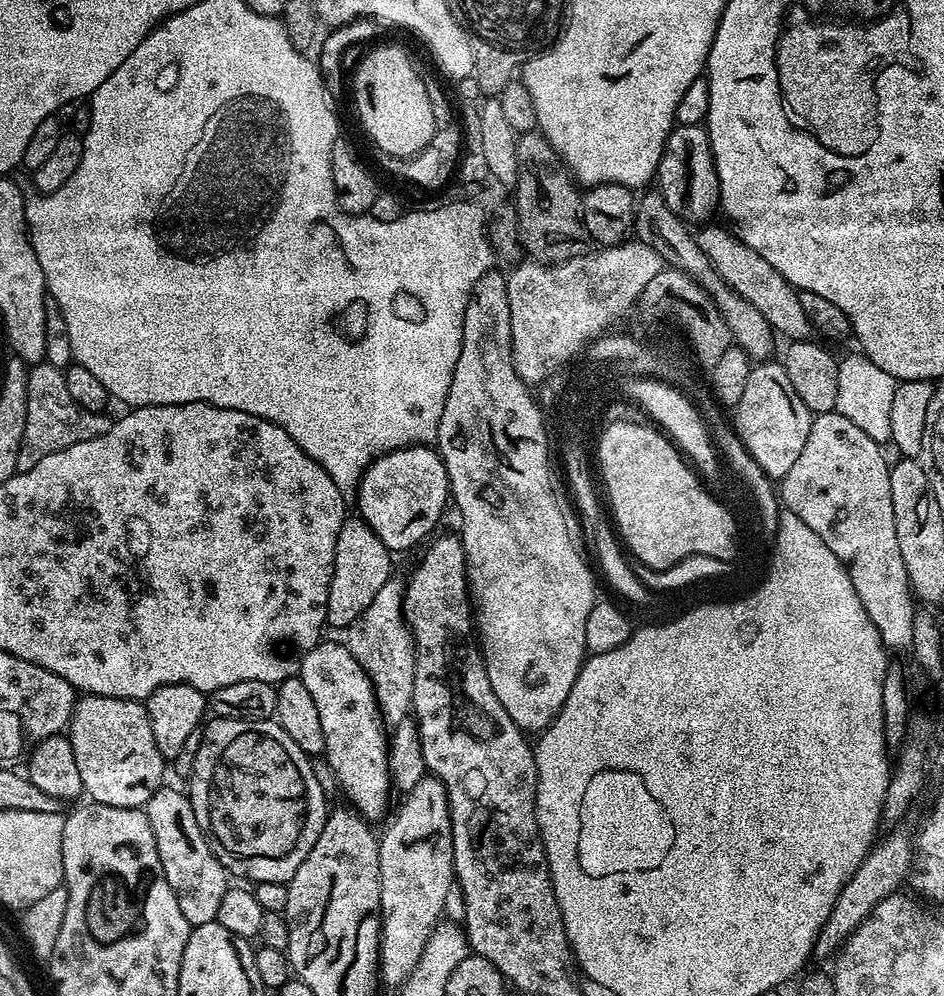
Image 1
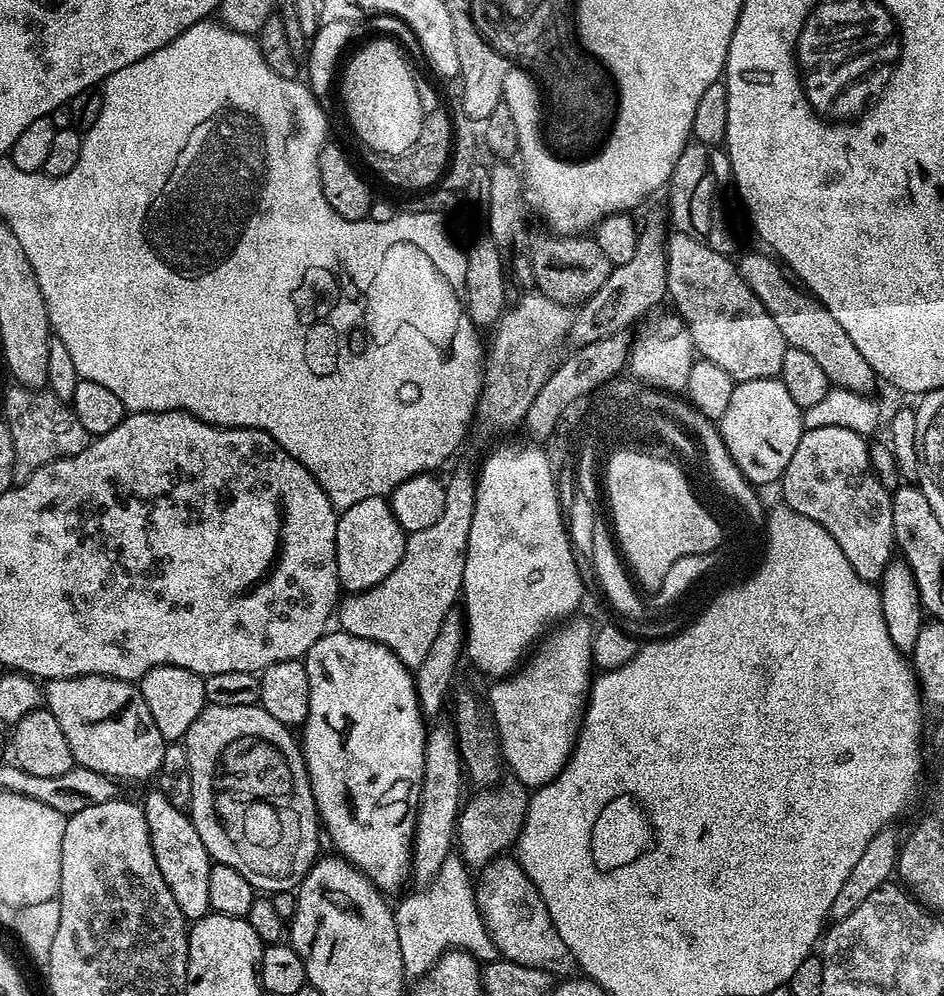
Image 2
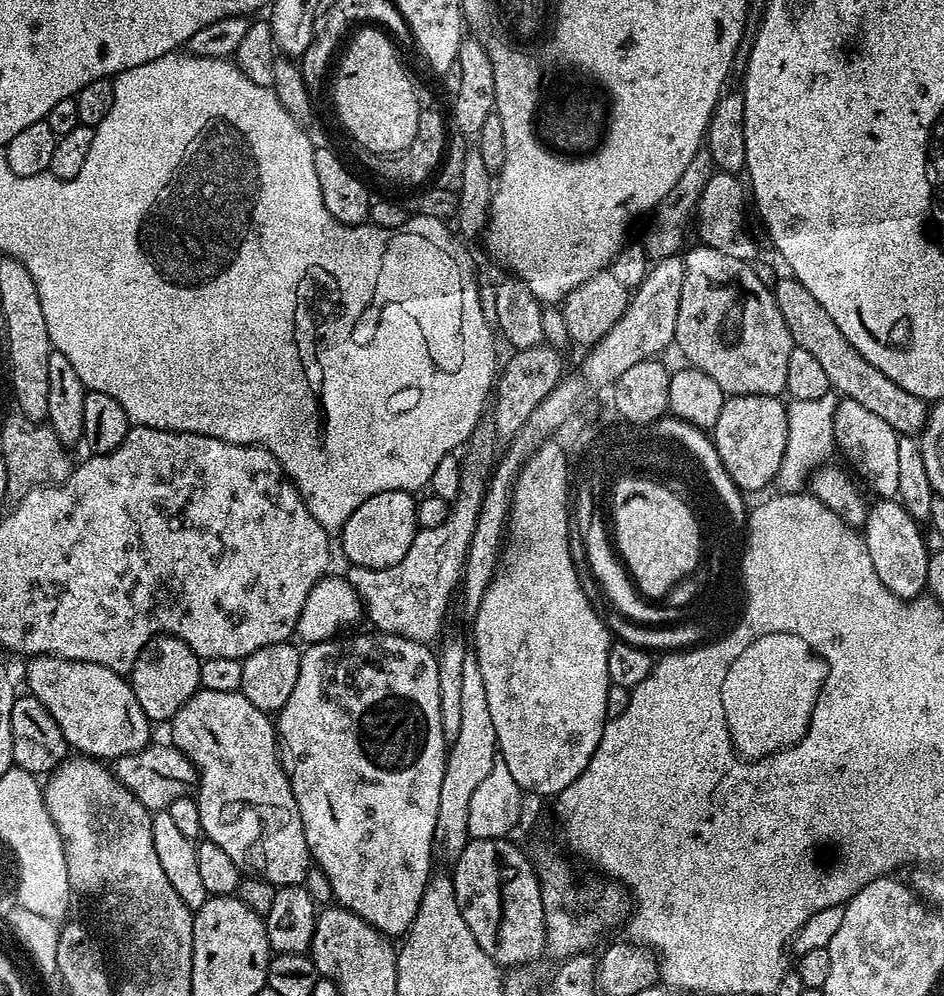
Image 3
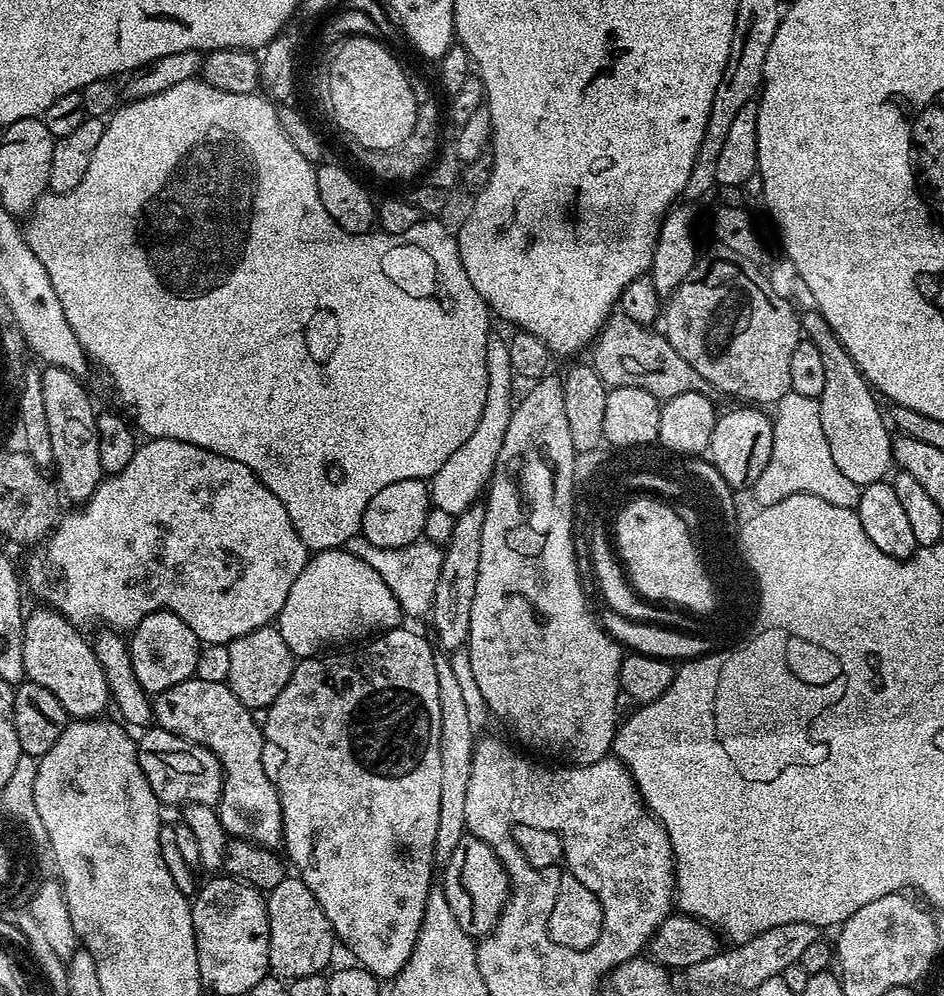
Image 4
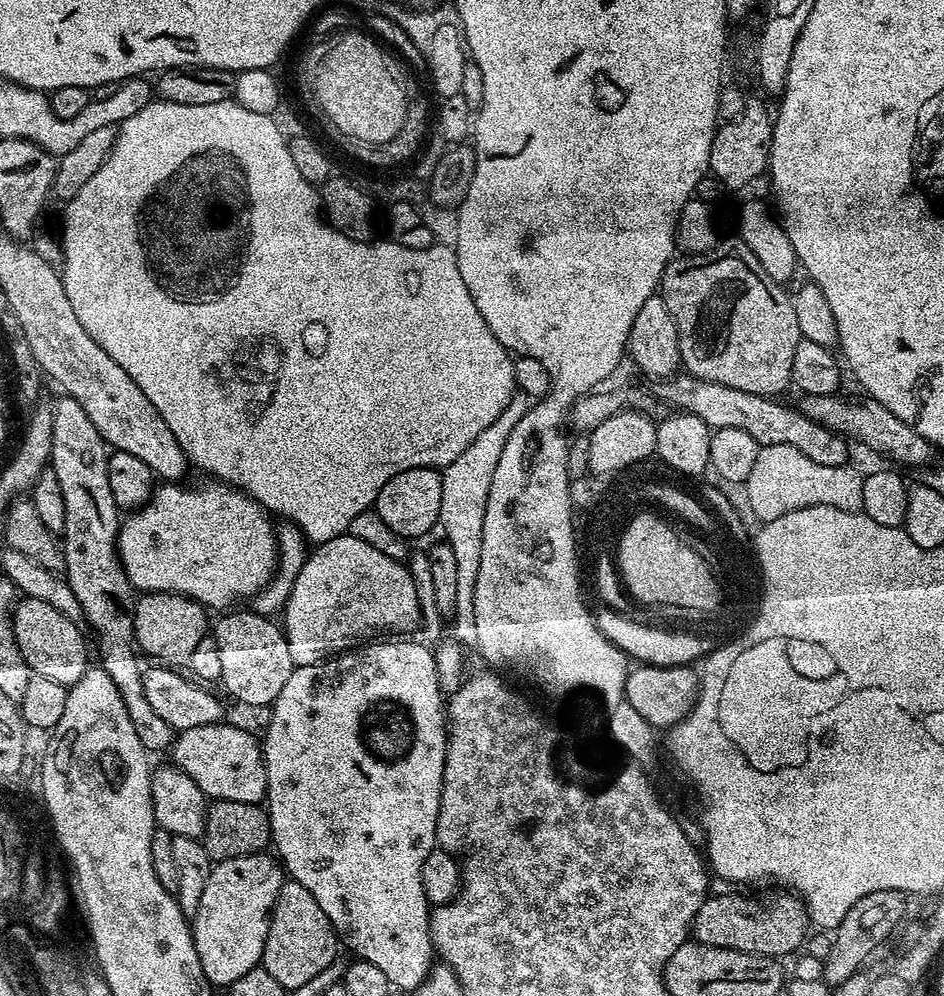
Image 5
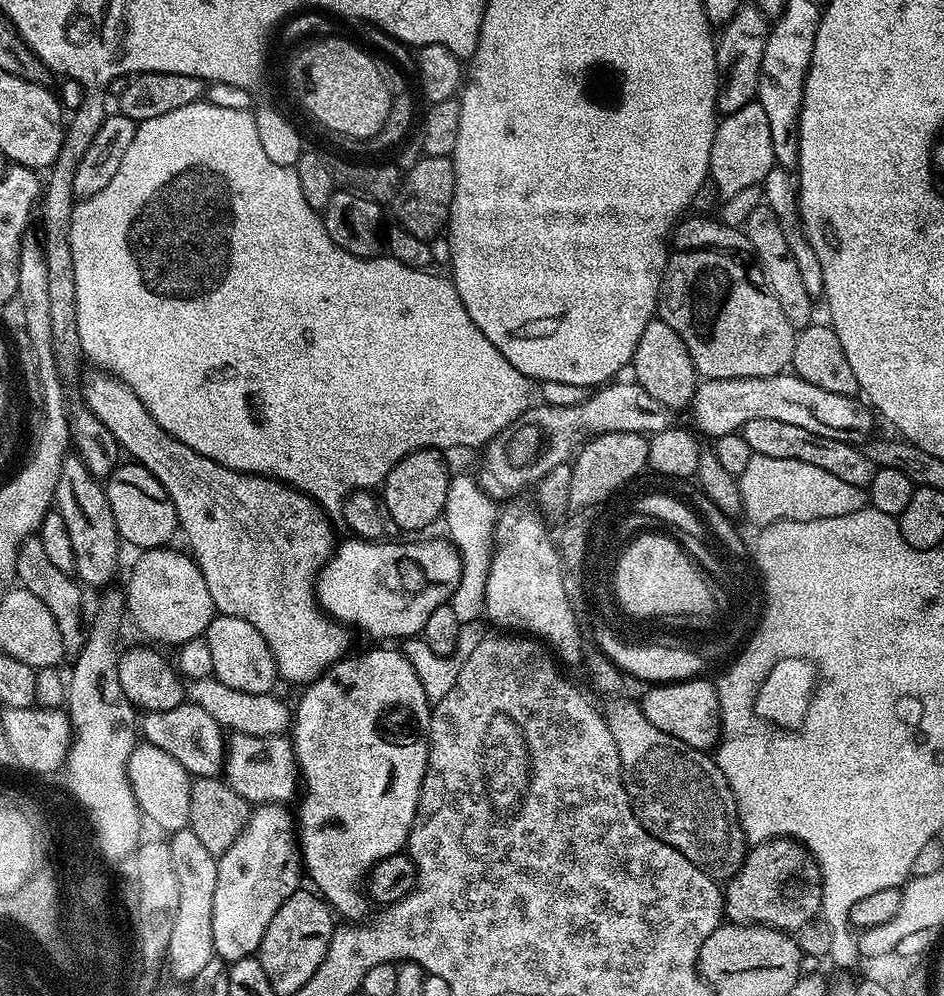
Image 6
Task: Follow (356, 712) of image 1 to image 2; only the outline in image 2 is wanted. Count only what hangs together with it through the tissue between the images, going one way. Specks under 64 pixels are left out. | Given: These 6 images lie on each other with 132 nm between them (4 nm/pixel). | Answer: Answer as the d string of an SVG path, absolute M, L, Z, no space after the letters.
M343 630L325 631L324 635L310 646L310 650L302 658L306 666L306 674L310 678L310 710L306 714L302 725L302 751L304 753L304 765L308 771L310 790L314 794L316 803L316 815L323 831L332 839L332 844L337 853L345 860L355 864L357 870L368 879L372 885L385 894L396 892L410 876L412 862L412 835L416 833L416 807L420 801L420 783L422 782L422 770L424 769L424 747L428 737L426 717L420 710L420 700L416 697L413 673L396 655L379 644L358 638L354 634Z

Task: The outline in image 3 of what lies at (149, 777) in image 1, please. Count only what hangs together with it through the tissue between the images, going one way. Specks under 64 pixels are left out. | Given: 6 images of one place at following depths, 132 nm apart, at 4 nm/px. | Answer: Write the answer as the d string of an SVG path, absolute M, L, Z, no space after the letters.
M34 656L24 668L27 691L50 710L69 749L105 762L140 752L153 739L153 725L146 718L131 683L106 666L57 656Z

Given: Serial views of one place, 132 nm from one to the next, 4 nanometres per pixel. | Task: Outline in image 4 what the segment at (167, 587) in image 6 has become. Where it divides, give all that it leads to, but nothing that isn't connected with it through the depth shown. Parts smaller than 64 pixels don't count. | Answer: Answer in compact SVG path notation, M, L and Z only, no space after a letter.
M155 612L146 614L138 626L131 629L128 653L132 656L134 678L143 686L144 691L155 694L178 686L178 682L195 677L198 666L198 654L202 645L200 640L173 612Z

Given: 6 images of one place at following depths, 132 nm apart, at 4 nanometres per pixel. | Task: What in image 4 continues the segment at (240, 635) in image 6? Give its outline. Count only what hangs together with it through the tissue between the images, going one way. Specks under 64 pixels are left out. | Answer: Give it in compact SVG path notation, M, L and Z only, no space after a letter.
M276 626L259 628L250 634L242 634L242 638L231 640L227 645L230 654L230 674L226 681L228 687L247 708L267 709L278 698L278 694L282 694L286 682L290 682L292 677L294 657L283 642L282 634Z

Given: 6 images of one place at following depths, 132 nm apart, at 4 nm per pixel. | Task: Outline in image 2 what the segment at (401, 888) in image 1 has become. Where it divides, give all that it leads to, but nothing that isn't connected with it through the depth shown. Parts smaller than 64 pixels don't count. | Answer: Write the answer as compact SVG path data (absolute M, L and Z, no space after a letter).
M451 723L431 725L424 747L420 801L416 807L416 833L412 835L410 876L413 881L432 880L434 874L438 874L438 866L442 866L444 859L453 851L457 816L462 807L460 790L466 782L465 772L456 743L455 727Z

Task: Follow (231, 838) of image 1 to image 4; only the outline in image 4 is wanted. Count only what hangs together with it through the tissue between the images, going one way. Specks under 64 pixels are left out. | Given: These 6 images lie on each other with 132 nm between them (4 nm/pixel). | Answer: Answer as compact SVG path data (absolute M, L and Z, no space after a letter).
M198 679L183 680L178 682L178 686L170 686L170 690L162 690L161 692L155 693L154 699L152 700L152 715L154 717L155 723L159 727L164 728L170 734L178 734L178 738L186 738L190 742L194 742L198 746L206 746L212 751L218 758L218 762L224 770L224 789L220 795L220 802L218 805L218 815L225 832L228 833L229 837L249 840L252 844L259 844L261 848L268 848L271 850L276 850L281 847L283 832L281 830L281 814L280 814L280 804L277 802L276 787L270 782L270 778L266 774L266 770L262 766L262 746L264 745L264 733L262 731L261 725L258 720L255 720L253 709L247 708L245 704L239 700L232 689L228 687L225 682L202 682Z

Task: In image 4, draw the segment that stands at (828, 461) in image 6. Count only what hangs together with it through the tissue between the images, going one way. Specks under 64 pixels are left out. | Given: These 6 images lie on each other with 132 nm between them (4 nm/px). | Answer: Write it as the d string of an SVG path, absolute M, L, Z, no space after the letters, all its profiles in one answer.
M613 311L609 316L590 348L590 363L609 389L638 386L638 390L654 394L661 402L678 398L678 394L704 392L706 385L702 374L698 374L698 370L694 370L694 366L670 346L664 335L652 331L656 330L634 322L634 318L622 311Z

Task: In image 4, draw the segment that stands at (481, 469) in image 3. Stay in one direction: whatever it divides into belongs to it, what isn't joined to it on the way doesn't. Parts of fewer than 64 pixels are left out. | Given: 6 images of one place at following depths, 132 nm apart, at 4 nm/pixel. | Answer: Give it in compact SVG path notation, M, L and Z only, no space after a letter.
M357 534L345 542L343 549L356 555L362 562L366 562L366 565L372 566L378 572L382 581L390 588L393 597L397 599L398 606L405 617L427 617L431 613L434 585L438 582L438 570L442 570L444 557L444 549L441 545L431 544L429 540L421 538L410 546L379 548L371 544L366 537Z

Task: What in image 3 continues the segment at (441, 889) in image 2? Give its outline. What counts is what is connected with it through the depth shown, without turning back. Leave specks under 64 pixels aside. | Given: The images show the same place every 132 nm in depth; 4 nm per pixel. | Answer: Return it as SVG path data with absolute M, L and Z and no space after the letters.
M472 652L465 653L462 662L461 683L461 719L458 738L446 748L446 763L442 774L442 786L438 794L438 818L436 819L435 847L440 848L449 858L462 854L470 839L467 830L469 821L470 798L474 790L491 773L494 758L498 755L496 731L490 715L490 706L486 699L486 688L483 685L482 672L477 658Z

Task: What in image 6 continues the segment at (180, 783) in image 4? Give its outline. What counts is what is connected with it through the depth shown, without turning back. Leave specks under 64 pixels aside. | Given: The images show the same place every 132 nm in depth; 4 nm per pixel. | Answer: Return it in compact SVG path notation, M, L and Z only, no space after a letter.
M231 733L226 740L222 776L235 792L248 800L249 805L288 802L288 799L292 795L295 797L298 792L298 769L291 739L284 734L259 736Z

